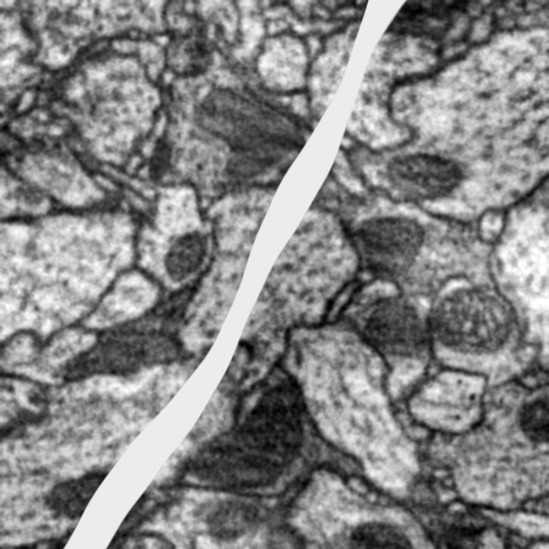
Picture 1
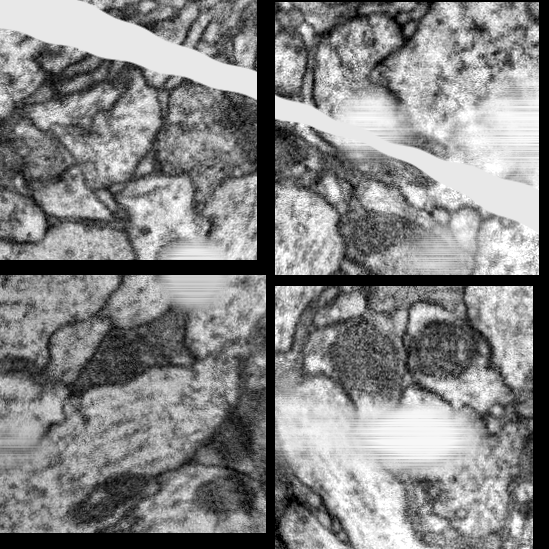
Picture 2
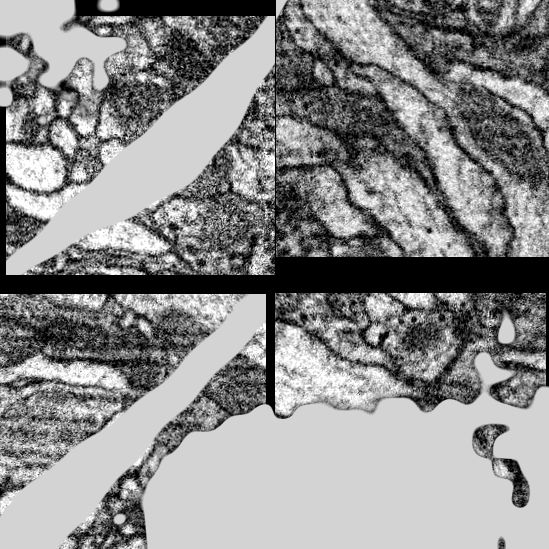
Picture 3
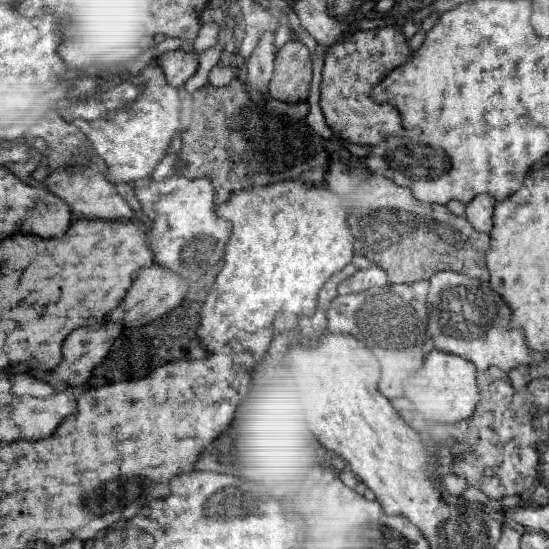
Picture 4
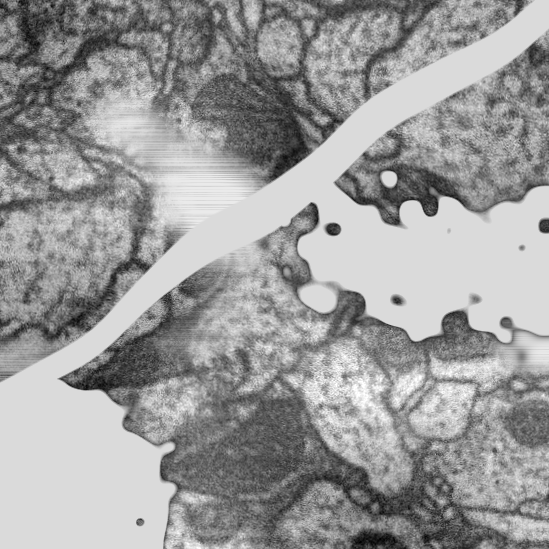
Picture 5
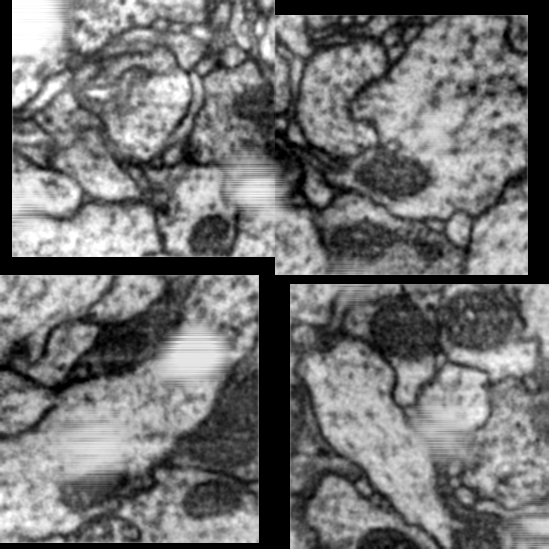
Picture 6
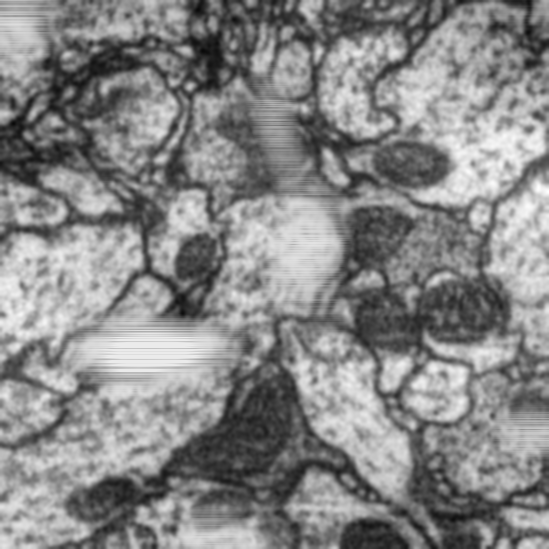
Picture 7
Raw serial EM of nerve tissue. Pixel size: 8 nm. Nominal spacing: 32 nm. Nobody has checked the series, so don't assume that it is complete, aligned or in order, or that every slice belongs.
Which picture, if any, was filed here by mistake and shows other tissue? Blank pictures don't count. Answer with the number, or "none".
3

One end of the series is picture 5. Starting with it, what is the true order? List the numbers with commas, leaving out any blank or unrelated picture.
5, 1, 7, 6, 4, 2

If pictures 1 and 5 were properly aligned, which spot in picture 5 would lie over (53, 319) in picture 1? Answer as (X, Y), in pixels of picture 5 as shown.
(58, 313)

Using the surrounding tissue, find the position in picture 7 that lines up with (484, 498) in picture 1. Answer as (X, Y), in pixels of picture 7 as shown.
(473, 492)

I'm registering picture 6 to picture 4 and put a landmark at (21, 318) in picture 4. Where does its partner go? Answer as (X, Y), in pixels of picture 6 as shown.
(5, 311)

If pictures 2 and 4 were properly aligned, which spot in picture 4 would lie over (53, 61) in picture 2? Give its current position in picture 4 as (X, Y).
(77, 54)

